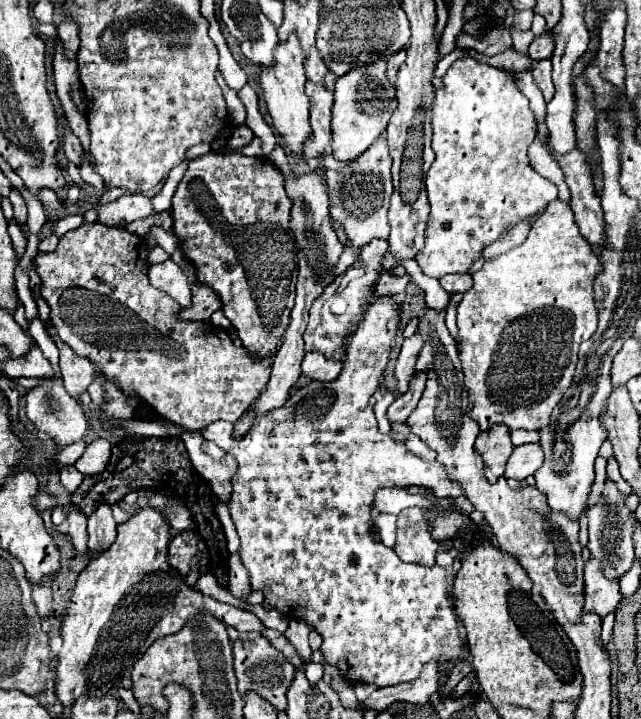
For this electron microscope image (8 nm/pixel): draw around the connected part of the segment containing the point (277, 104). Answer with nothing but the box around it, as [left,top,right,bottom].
[259,35,311,161]

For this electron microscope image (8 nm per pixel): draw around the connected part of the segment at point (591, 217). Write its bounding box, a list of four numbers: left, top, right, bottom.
[545,137,607,251]

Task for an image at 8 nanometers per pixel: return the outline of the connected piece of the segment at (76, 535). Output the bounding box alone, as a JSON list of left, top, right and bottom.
[67,507,89,555]

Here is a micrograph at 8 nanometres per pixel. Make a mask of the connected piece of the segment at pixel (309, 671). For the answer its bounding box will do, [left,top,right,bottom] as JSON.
[305,663,324,683]

